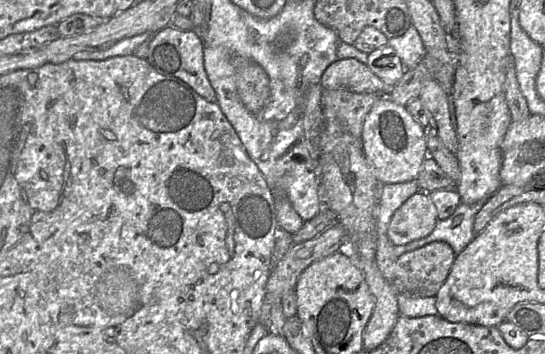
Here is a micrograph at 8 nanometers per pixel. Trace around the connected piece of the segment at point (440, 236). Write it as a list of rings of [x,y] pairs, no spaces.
[[[461,202],[454,213],[444,220],[438,220],[433,231],[425,238],[411,241],[405,245],[394,246],[396,258],[401,254],[420,248],[434,241],[446,242],[459,254],[474,238],[474,218],[484,202],[465,204]]]

